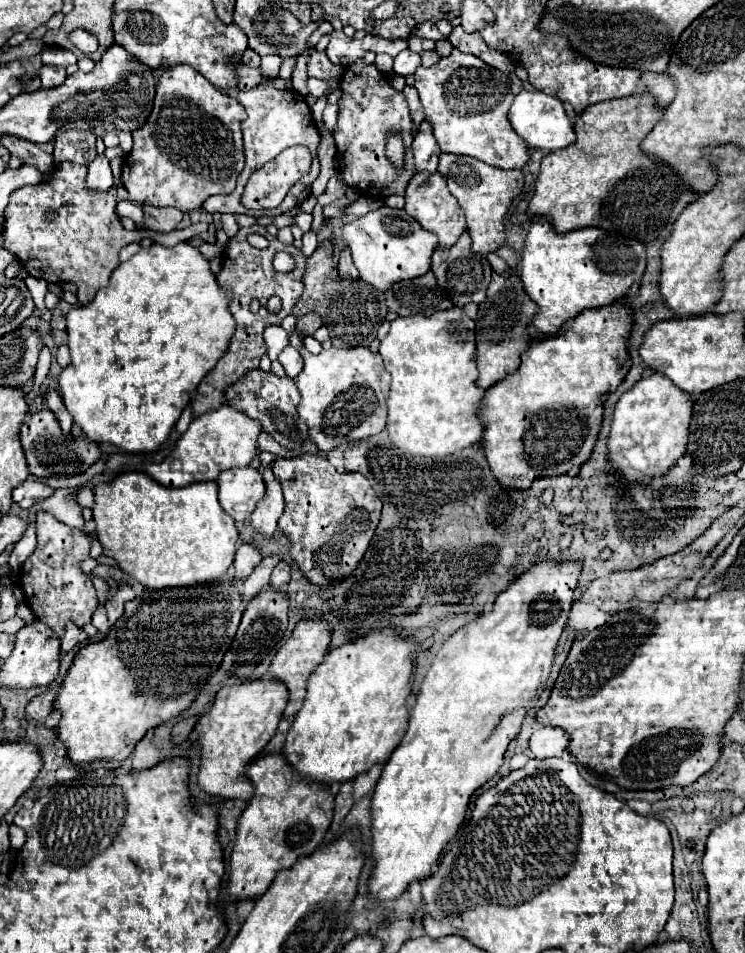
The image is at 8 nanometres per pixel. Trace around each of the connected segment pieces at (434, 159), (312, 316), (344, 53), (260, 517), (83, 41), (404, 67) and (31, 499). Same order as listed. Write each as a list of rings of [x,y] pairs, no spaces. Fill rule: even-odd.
[[[423,120],[423,124],[417,128],[415,140],[413,140],[413,154],[415,154],[415,166],[417,172],[435,172],[441,156],[441,148],[437,140],[433,138],[433,126],[431,122]]]
[[[309,312],[309,314],[299,317],[296,323],[296,330],[309,332],[309,335],[311,335],[311,332],[315,332],[317,328],[321,328],[321,318],[315,312]]]
[[[331,36],[325,54],[333,64],[347,66],[365,54],[365,46],[363,46],[363,40],[343,40],[343,38]]]
[[[267,466],[263,470],[263,478],[265,478],[267,492],[261,498],[261,502],[257,504],[255,512],[251,514],[251,522],[253,522],[253,528],[263,532],[265,536],[273,536],[275,530],[277,530],[277,520],[283,514],[283,504],[285,502],[283,502],[283,494],[281,494],[281,484],[273,476],[271,466]]]
[[[75,30],[75,32],[71,32],[71,42],[73,42],[83,54],[93,54],[93,52],[97,50],[97,46],[99,46],[97,38],[95,38],[91,32],[87,32],[87,30]]]
[[[403,50],[399,56],[395,56],[395,74],[399,76],[413,74],[417,66],[421,66],[421,56],[411,50]]]
[[[25,480],[21,486],[13,490],[13,502],[21,508],[31,508],[39,502],[39,498],[49,498],[53,494],[53,488],[39,480]]]

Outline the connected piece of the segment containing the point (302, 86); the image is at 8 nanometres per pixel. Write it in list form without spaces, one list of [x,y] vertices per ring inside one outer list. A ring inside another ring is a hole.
[[[303,52],[301,56],[297,56],[297,66],[295,66],[295,72],[293,72],[293,78],[291,78],[293,88],[303,96],[309,94],[307,92],[307,78],[309,78],[307,62],[309,62],[309,52]]]

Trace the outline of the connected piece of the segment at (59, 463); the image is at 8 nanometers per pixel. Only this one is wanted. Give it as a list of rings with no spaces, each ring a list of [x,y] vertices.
[[[47,408],[39,410],[39,412],[31,412],[23,426],[21,426],[21,444],[27,456],[27,464],[31,474],[35,474],[37,478],[61,478],[61,476],[75,476],[85,472],[91,464],[95,464],[101,458],[101,448],[97,442],[87,440],[85,436],[81,436],[79,440],[73,436],[65,436],[61,432],[61,426],[55,418],[55,414]]]

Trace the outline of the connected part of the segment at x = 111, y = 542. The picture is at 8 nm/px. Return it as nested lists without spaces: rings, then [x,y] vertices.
[[[141,474],[141,486],[137,486],[131,478],[115,478],[111,482],[97,484],[93,492],[95,492],[93,520],[97,524],[103,554],[113,558],[123,572],[133,576],[145,588],[161,590],[211,582],[221,578],[233,564],[239,532],[235,528],[233,518],[225,514],[217,500],[215,480],[193,482],[183,488],[167,488],[155,482],[151,476]]]

